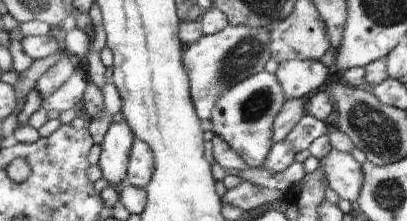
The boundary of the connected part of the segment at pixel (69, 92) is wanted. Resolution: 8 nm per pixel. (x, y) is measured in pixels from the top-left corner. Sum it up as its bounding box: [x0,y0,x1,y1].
[40,67,88,113]

